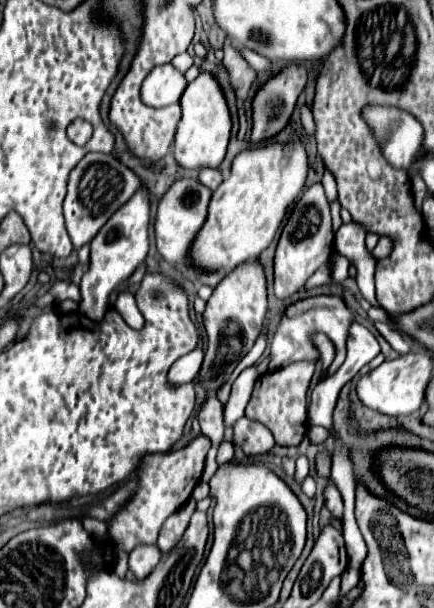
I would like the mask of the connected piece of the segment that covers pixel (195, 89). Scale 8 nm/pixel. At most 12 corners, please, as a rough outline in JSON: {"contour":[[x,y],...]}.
{"contour":[[209,70],[187,84],[175,132],[183,168],[219,168],[231,112]]}

